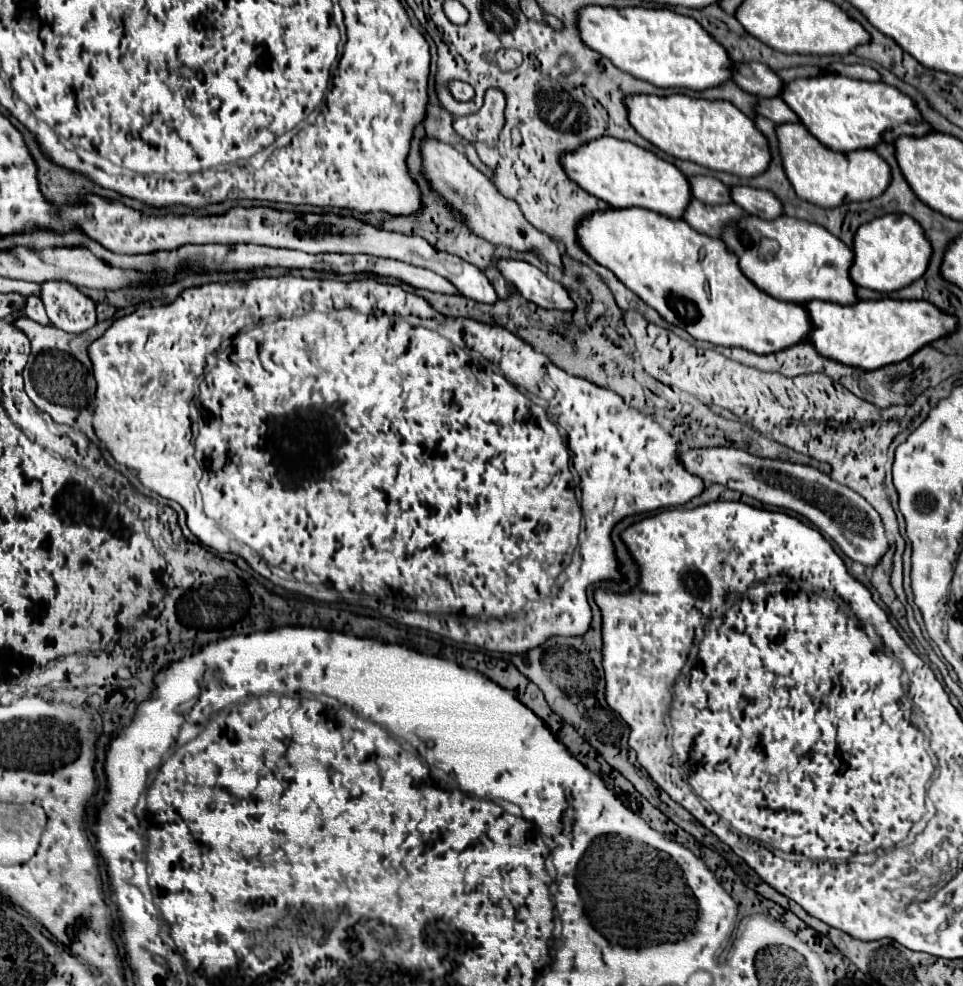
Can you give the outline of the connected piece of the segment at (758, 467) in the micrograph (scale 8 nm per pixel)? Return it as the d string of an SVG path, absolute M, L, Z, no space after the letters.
M738 448L688 450L682 452L680 458L688 472L698 474L706 484L718 482L746 496L752 496L758 502L806 516L814 526L830 536L846 556L862 562L864 566L874 566L888 548L888 540L876 510L872 510L872 506L868 506L868 502L860 494L842 486L840 482L834 482L828 474L822 474L816 468L794 462L758 458Z

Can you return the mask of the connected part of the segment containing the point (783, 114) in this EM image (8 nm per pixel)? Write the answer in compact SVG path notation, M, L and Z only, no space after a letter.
M768 98L768 100L758 100L758 104L754 106L756 114L776 122L776 124L784 124L784 122L798 122L796 116L792 116L792 110L788 110L788 106L780 100L780 98Z

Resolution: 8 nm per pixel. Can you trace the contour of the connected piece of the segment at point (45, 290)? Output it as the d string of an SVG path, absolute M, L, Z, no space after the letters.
M48 280L40 284L40 298L54 326L64 332L80 334L96 324L94 302L76 286L64 280Z

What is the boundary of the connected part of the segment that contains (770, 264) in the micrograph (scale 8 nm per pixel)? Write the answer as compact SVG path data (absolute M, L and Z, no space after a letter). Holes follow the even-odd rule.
M742 216L722 228L720 240L726 248L738 256L738 266L744 276L754 282L762 292L790 302L810 302L826 300L836 304L854 304L856 286L848 278L848 268L852 264L852 250L836 240L828 230L818 224L778 216L774 220L762 220L758 216ZM762 242L776 242L772 256L762 252Z

